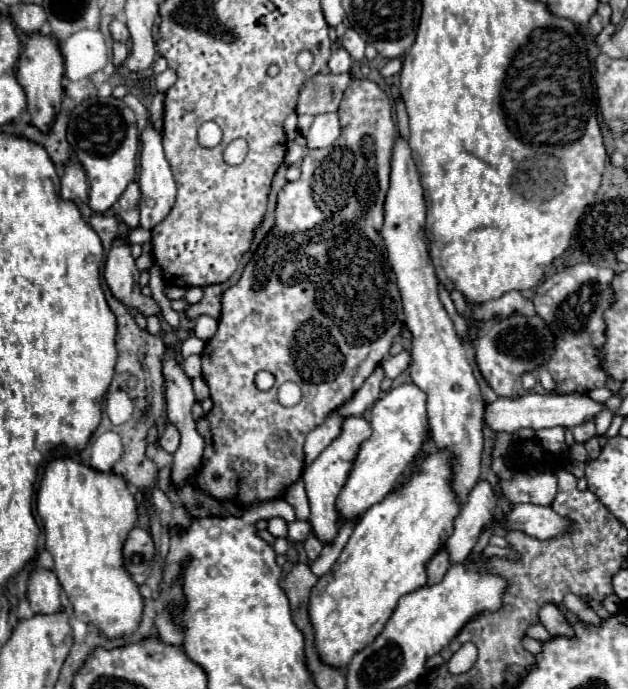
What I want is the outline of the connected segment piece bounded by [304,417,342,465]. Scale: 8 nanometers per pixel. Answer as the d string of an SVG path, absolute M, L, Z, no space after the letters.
M330 417L308 433L306 443L304 443L304 465L310 465L330 445L330 441L338 437L340 421L342 417Z

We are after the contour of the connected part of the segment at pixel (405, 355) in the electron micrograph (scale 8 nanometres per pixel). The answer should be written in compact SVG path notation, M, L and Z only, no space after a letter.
M400 351L398 355L390 355L390 357L386 357L382 363L380 363L380 367L384 369L384 377L388 377L388 379L394 379L394 377L398 377L402 371L406 371L408 367L412 365L412 355L410 355L410 351Z

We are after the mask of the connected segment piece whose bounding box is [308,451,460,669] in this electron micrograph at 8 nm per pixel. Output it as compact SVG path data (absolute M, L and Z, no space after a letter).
M446 451L432 453L424 463L420 473L416 473L402 491L390 493L382 503L372 505L366 515L356 523L346 547L332 565L332 569L318 579L310 593L310 621L314 627L314 645L324 661L324 665L344 669L360 649L368 647L382 627L386 625L390 613L394 611L398 599L426 585L426 563L434 553L444 547L452 533L454 517L460 513L460 505L454 501L450 489L450 457Z

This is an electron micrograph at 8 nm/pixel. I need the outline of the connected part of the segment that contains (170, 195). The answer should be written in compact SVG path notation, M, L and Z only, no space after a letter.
M148 125L146 131L142 133L142 155L140 155L140 175L138 175L138 183L140 183L140 191L142 191L142 201L140 201L140 227L142 229L154 229L158 223L162 223L166 219L166 215L170 213L174 199L176 199L176 183L170 171L170 165L164 157L164 149L162 149L162 137L160 133Z

